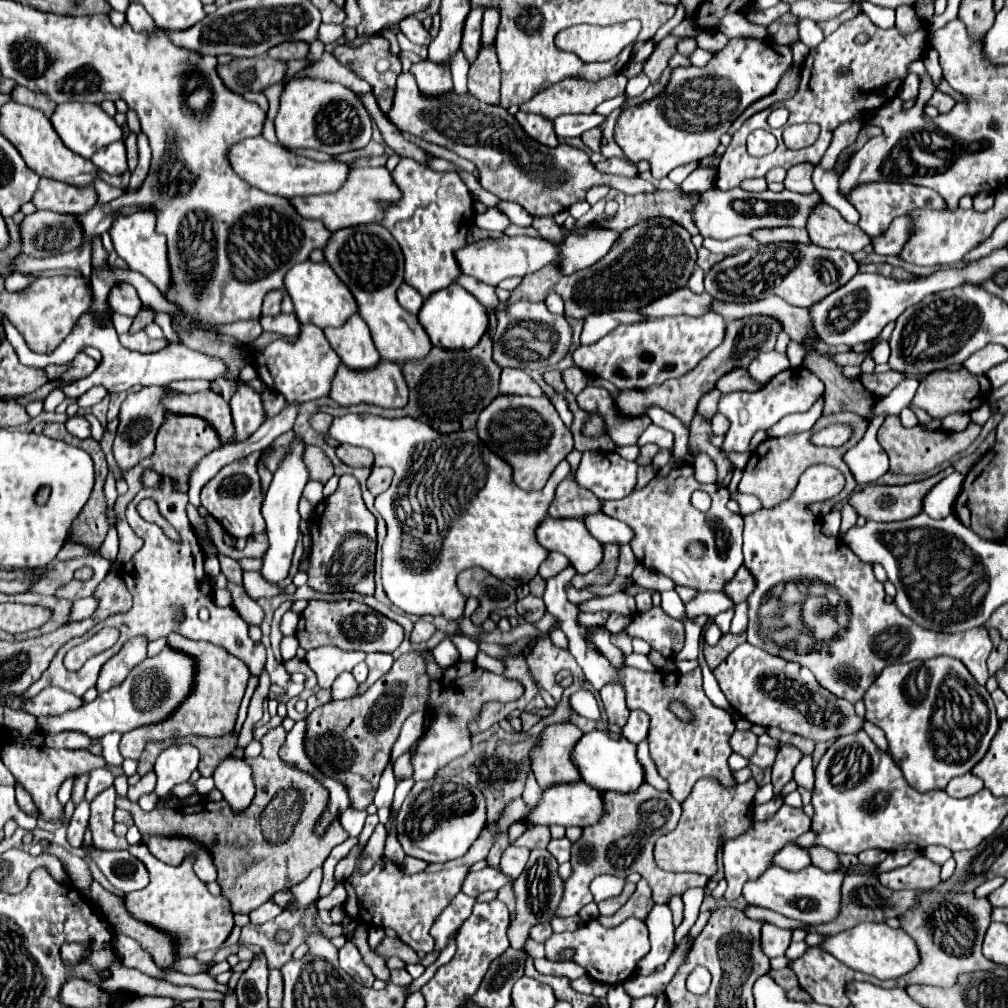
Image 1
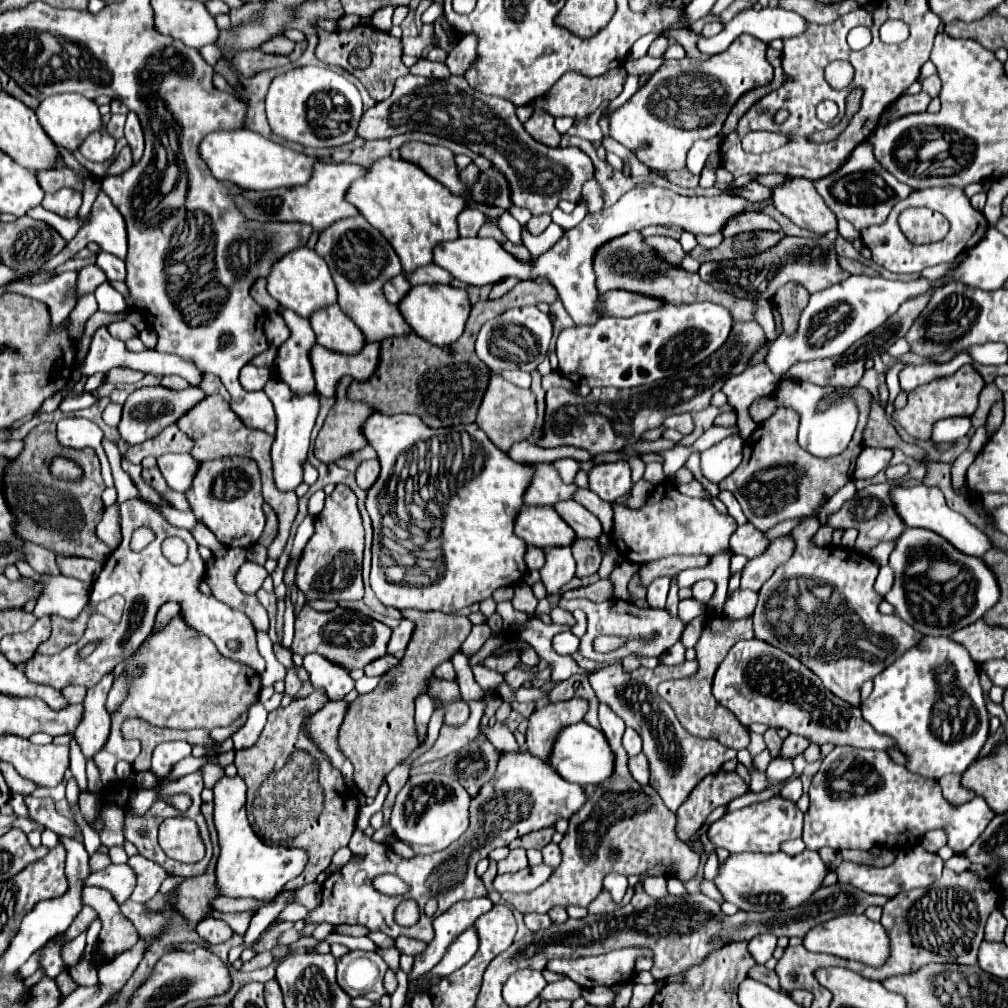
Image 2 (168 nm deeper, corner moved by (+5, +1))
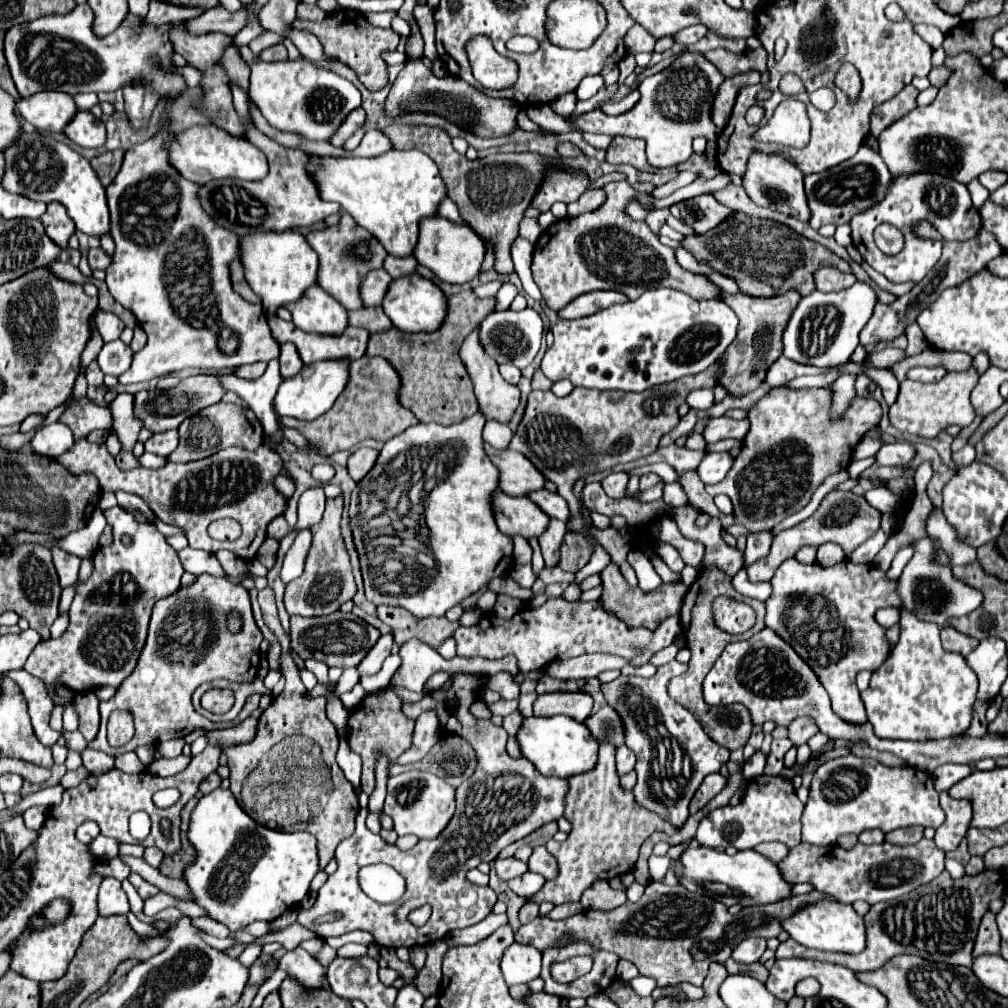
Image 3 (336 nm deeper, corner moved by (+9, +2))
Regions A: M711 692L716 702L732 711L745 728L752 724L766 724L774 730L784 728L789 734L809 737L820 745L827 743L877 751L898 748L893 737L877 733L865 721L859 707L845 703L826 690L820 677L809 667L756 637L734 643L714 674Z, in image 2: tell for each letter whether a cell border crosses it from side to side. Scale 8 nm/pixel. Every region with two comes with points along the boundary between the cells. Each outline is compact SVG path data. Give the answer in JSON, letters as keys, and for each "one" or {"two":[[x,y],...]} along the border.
{"A":"one"}

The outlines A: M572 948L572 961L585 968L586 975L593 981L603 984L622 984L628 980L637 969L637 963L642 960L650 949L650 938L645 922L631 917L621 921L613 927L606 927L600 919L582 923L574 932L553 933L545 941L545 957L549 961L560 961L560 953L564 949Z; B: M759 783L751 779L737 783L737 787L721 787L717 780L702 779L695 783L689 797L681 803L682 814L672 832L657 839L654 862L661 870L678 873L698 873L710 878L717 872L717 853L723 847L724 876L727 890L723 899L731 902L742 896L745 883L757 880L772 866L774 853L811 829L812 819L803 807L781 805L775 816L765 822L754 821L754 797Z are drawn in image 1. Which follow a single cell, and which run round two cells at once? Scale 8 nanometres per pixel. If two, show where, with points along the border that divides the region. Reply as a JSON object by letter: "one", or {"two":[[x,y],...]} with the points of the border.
{"A":"one","B":{"two":[[754,821],[746,831],[739,836],[728,839],[724,843]]}}

